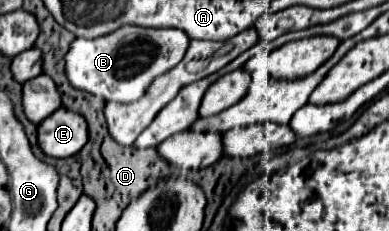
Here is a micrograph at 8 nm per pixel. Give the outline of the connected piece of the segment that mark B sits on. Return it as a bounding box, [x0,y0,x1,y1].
[67,25,189,101]

